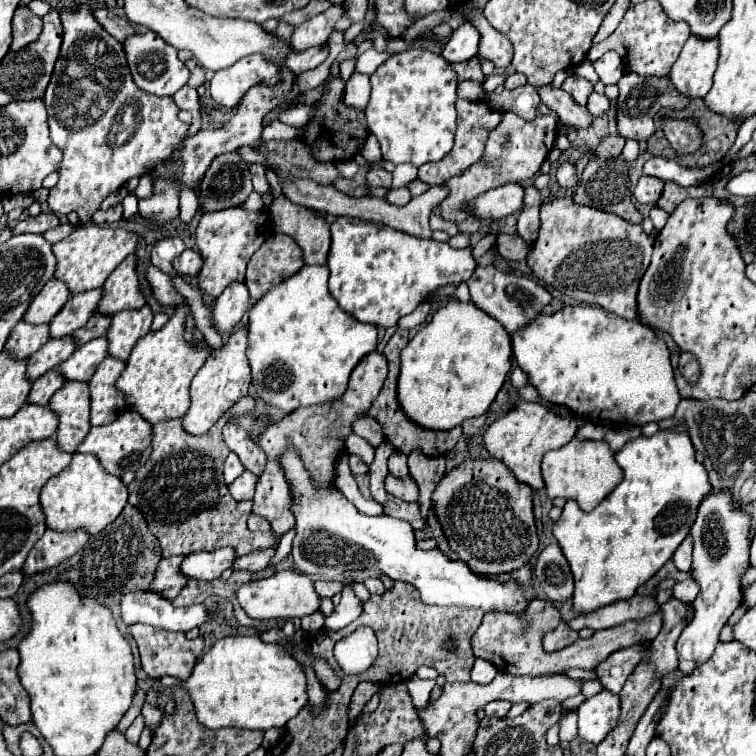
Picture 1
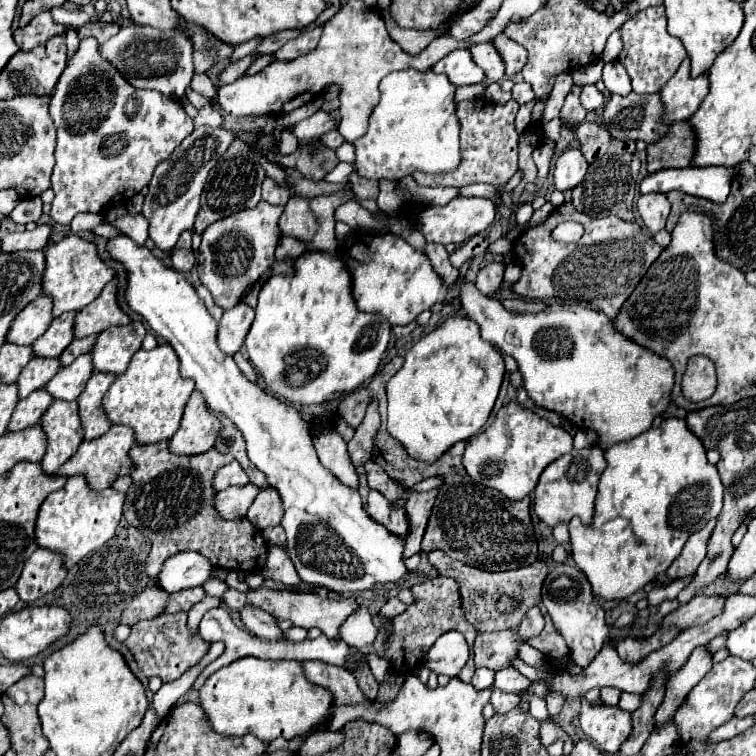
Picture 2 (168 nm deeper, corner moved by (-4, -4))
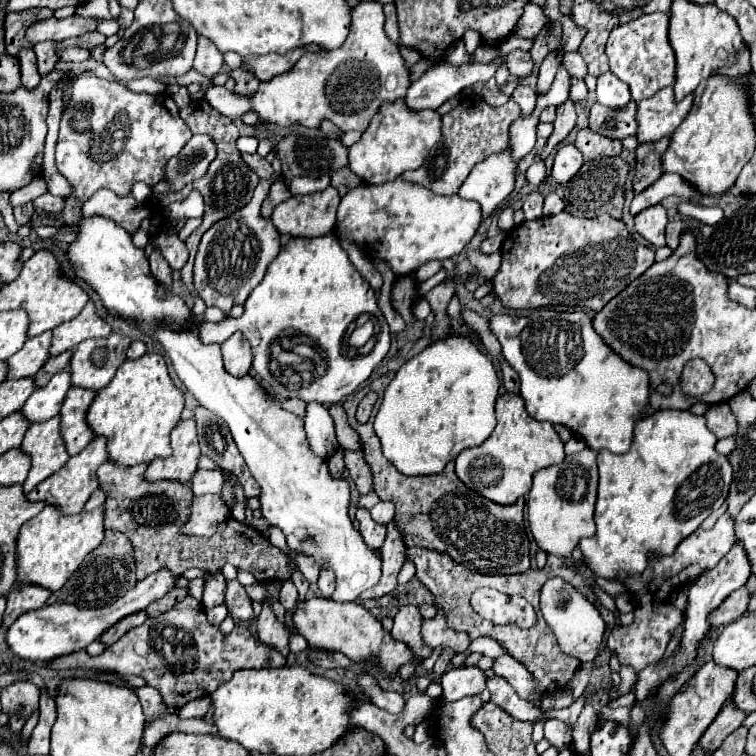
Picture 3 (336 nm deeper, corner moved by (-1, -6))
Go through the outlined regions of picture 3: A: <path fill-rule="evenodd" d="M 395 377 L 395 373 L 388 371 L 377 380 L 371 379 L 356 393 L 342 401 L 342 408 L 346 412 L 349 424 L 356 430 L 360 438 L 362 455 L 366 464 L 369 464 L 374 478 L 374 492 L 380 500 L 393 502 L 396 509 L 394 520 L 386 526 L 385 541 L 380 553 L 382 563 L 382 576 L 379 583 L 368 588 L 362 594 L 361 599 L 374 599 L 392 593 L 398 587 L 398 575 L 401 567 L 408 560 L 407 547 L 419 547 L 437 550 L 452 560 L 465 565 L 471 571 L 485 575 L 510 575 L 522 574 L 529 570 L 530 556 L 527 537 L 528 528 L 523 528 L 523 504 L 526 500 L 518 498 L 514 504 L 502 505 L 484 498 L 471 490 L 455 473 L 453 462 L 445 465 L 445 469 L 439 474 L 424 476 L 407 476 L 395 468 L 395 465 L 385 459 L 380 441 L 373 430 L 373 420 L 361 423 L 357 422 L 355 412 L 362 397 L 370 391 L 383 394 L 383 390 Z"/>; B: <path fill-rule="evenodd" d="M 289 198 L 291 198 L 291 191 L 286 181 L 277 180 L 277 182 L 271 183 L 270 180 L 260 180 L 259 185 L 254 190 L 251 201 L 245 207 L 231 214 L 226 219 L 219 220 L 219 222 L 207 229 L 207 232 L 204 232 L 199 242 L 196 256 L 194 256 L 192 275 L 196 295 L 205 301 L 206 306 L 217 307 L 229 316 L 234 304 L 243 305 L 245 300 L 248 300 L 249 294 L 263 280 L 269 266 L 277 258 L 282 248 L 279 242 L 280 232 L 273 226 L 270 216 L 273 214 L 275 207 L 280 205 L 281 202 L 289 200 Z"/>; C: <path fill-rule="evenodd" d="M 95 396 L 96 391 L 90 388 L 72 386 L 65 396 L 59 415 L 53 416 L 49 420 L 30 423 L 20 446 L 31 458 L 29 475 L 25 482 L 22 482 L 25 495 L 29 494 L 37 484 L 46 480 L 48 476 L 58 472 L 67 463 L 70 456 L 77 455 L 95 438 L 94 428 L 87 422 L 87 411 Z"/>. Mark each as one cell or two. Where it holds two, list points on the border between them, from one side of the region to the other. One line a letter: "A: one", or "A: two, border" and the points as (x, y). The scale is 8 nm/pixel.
A: two, border (394, 518), (402, 534), (403, 542), (407, 546)
B: two, border (271, 183), (260, 205), (260, 212), (265, 217), (269, 217)
C: two, border (57, 415), (60, 417), (60, 431), (63, 436), (64, 445), (70, 455)

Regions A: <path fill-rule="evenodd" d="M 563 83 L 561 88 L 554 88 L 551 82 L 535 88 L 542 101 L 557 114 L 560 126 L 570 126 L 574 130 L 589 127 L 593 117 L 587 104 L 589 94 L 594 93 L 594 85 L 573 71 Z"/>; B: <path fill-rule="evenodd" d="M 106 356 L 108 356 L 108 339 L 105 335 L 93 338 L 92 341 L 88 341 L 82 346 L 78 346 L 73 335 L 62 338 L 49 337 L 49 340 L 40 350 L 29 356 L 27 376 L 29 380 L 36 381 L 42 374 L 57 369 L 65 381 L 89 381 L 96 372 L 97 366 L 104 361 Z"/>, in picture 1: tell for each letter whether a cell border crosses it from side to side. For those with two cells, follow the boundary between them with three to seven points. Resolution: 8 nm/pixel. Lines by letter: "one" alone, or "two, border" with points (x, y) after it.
A: two, border (561, 86), (578, 103), (586, 107)
B: two, border (77, 345), (71, 354), (56, 368)

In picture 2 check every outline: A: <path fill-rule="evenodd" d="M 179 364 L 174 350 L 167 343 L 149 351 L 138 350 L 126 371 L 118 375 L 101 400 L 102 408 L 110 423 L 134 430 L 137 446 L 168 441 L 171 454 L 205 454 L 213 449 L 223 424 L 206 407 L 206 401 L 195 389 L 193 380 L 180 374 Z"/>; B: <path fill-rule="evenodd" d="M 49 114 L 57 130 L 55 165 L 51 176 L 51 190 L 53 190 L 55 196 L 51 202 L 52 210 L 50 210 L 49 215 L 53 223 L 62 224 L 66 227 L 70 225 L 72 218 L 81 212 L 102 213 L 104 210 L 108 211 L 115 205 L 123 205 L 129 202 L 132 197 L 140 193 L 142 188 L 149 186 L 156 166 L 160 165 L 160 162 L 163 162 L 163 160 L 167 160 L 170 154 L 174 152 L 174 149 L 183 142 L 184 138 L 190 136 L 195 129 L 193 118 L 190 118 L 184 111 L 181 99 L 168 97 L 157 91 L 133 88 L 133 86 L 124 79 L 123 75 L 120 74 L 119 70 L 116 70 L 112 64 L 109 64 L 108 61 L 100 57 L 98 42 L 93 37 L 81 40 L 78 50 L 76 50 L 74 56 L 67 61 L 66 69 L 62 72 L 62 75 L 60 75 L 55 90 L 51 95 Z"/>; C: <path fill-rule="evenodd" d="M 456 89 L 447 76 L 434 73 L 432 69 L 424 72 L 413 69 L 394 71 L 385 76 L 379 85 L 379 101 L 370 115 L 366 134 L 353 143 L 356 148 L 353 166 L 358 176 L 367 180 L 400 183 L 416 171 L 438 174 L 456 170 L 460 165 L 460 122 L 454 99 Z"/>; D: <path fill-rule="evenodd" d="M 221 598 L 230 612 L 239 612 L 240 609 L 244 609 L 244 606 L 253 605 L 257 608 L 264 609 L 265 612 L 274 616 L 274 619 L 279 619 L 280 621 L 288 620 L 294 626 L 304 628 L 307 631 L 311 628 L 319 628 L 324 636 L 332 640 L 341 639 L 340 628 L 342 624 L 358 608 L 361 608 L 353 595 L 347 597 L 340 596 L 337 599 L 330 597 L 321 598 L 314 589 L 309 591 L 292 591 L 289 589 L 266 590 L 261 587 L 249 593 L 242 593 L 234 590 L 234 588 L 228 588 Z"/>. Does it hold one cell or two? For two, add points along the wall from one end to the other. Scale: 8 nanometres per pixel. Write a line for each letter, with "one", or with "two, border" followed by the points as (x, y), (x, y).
A: two, border (195, 389), (189, 395), (184, 406), (179, 426), (168, 441)
B: one
C: one
D: one

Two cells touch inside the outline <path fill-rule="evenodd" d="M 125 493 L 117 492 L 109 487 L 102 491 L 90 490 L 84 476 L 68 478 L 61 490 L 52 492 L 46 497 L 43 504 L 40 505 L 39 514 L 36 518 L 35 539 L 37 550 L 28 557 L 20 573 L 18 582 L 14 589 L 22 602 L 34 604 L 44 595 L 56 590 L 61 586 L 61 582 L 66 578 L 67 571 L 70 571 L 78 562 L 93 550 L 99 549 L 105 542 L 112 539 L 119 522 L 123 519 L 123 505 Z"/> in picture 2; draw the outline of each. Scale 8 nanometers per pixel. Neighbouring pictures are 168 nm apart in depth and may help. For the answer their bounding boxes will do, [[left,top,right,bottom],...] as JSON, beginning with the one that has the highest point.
[[35,476,125,571],[13,547,66,604]]

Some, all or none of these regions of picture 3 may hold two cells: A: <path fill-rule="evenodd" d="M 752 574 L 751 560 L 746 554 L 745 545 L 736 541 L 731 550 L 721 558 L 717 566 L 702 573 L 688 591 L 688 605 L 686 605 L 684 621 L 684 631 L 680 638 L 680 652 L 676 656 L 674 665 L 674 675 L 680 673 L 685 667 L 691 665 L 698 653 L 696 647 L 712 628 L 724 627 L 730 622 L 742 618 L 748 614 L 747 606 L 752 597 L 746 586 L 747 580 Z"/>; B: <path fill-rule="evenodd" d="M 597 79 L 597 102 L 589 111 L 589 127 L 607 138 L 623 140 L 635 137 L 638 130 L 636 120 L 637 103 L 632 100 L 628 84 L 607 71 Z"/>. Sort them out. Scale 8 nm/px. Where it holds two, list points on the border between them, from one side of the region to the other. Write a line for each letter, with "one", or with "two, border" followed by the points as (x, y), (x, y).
A: two, border (744, 587), (732, 591), (707, 615), (707, 620), (712, 627)
B: two, border (631, 100), (621, 107), (609, 107), (597, 102)

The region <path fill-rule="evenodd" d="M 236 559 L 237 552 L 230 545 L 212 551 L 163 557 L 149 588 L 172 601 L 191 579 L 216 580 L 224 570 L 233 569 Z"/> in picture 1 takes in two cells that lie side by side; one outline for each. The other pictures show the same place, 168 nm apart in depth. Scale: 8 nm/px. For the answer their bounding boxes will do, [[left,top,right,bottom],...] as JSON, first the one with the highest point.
[[180,546,237,581],[149,554,191,601]]

